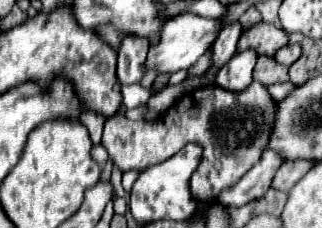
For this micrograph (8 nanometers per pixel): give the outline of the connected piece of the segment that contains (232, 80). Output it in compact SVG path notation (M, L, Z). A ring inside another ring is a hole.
M242 51L232 57L232 61L220 69L216 85L228 91L244 91L252 83L252 73L256 65L256 51Z

